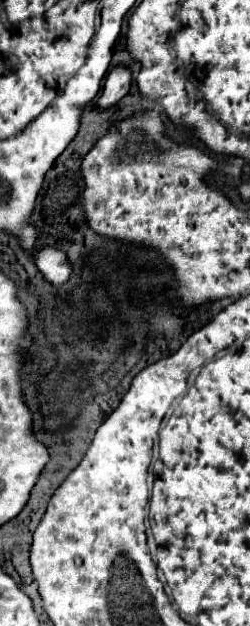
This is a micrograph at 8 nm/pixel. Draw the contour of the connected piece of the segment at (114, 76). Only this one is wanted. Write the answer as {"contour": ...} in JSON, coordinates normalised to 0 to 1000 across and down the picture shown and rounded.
{"contour":[[[468,104],[436,113],[428,126],[420,126],[420,142],[412,152],[388,158],[388,168],[404,174],[444,171],[452,165],[468,165],[492,152],[516,149],[524,139],[524,113],[508,104]]]}

